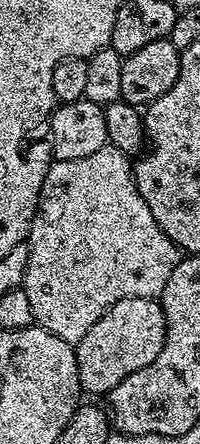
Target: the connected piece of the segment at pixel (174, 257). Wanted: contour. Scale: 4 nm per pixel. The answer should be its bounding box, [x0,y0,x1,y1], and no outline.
[22,145,181,345]

